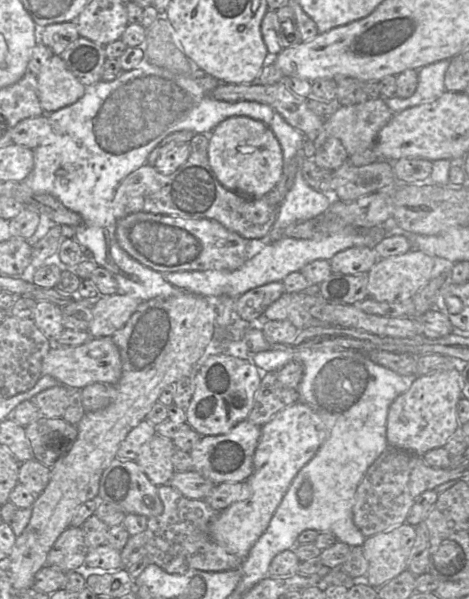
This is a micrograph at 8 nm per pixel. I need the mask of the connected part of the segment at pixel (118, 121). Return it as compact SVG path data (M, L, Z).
M142 60L134 69L122 72L113 81L99 81L86 86L84 95L75 103L48 115L47 134L33 150L34 167L23 181L36 193L49 194L68 210L78 213L84 223L77 228L68 228L68 236L75 239L91 255L97 266L107 269L118 283L118 293L132 296L141 302L154 298L169 297L184 292L164 279L162 273L154 271L131 258L118 244L115 236L116 222L112 202L119 183L131 172L146 165L149 154L166 137L180 132L192 131L209 134L222 121L231 117L249 117L263 122L275 134L280 143L284 166L296 160L299 149L303 148L306 136L292 127L268 105L253 101L227 102L216 100L209 93L220 81L205 75L192 78L170 72Z

